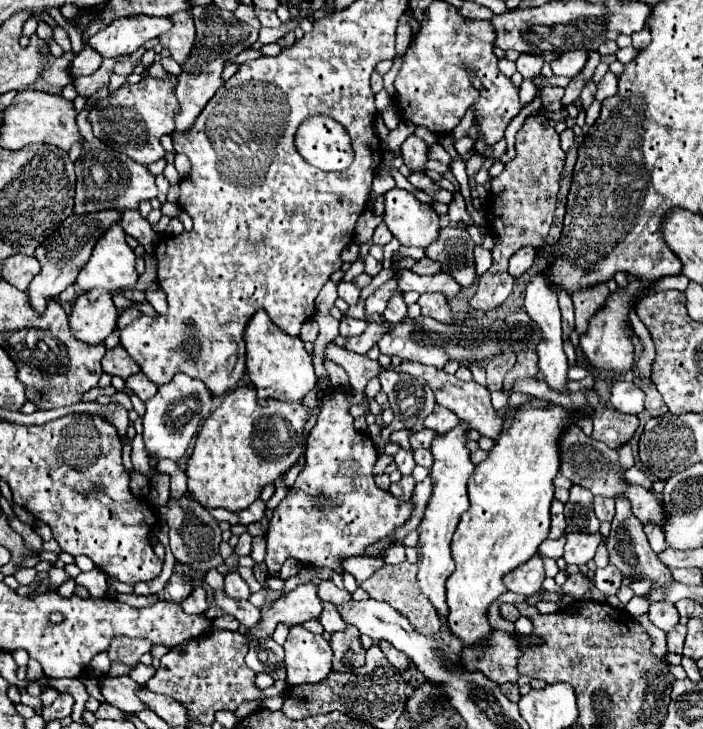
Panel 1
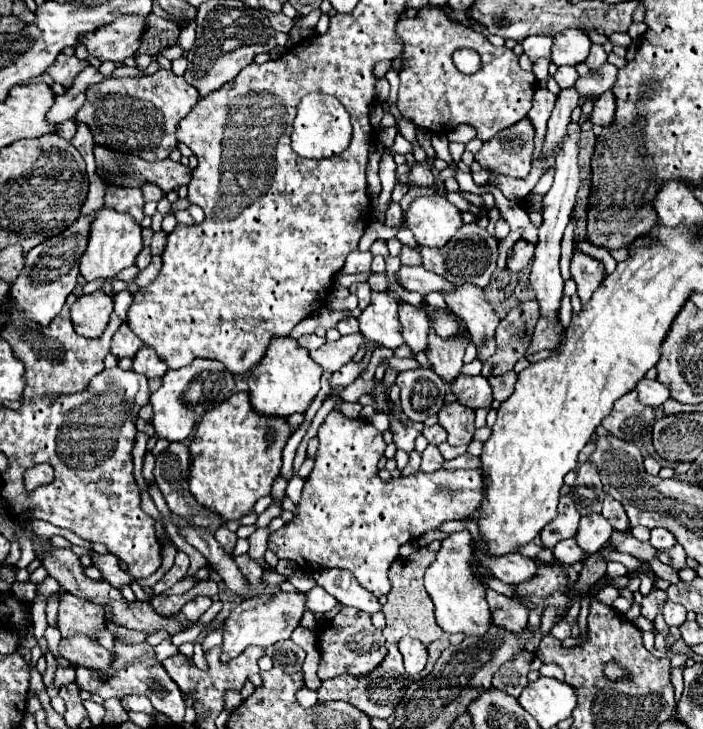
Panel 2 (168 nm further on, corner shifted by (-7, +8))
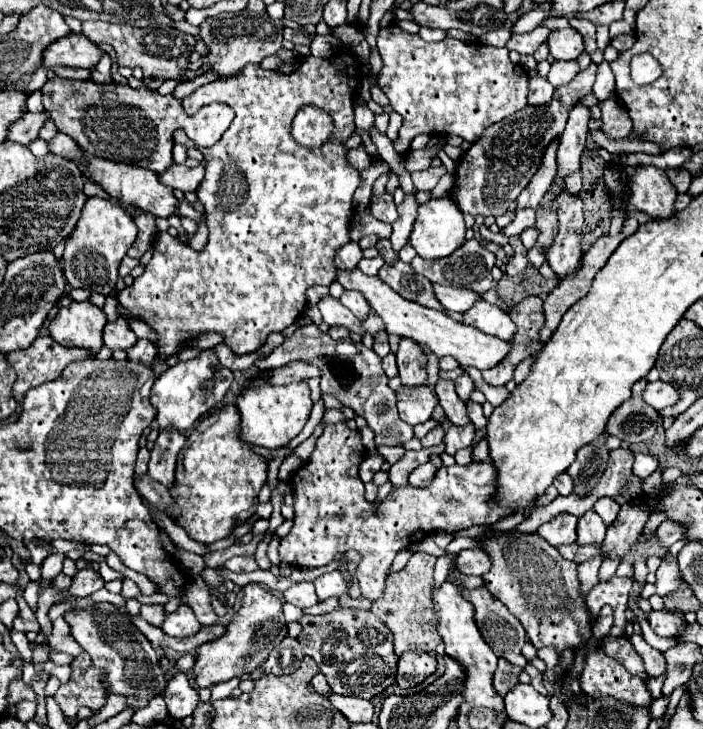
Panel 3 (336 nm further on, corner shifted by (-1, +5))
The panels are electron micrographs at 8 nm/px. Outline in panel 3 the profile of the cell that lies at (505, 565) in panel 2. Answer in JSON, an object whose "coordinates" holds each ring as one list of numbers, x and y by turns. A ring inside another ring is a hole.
{"coordinates":[[480,548,462,550,456,554,456,570,468,576,482,576,490,570,490,558]]}

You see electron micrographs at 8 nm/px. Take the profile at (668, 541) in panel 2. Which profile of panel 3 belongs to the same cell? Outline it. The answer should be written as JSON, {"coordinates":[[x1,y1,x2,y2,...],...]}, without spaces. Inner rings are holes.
{"coordinates":[[666,520,666,522,662,522,662,524,658,526,656,538,658,538,658,542,660,542,664,548,670,548,676,540,682,540,682,534,684,534,684,530,682,530,682,524,680,524,680,522,670,522,670,520]]}

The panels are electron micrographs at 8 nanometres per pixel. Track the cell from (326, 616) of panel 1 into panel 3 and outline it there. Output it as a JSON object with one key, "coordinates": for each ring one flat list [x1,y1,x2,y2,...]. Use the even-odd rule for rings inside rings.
{"coordinates":[[298,582,298,584,290,586,284,592,284,600,298,606,298,608,310,608,310,606,318,604,318,598,314,594,314,586,310,582]]}

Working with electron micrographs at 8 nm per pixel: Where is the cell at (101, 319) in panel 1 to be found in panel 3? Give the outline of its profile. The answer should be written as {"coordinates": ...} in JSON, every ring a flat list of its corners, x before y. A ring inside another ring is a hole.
{"coordinates":[[72,302,70,306,60,308,50,322,48,332,58,344,66,348,86,348,96,356,102,348,104,324,106,314,102,308,90,302]]}

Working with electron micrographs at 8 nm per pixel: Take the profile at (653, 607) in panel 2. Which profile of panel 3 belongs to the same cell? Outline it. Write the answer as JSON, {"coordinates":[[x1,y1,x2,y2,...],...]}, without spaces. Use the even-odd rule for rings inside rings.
{"coordinates":[[634,634,632,636,632,646,638,650,638,654,644,658,644,668,648,672,650,678,658,678,666,672,666,660,662,656,662,652,654,650,652,646,646,644,646,640,640,636,640,634]]}

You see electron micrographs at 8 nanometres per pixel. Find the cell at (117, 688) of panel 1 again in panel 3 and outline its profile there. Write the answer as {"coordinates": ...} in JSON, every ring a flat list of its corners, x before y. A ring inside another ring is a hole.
{"coordinates":[[62,618,52,622,52,634,48,638,48,644,56,652,68,652,72,656,78,656,82,652,82,646,78,646,78,642,72,638,70,626]]}

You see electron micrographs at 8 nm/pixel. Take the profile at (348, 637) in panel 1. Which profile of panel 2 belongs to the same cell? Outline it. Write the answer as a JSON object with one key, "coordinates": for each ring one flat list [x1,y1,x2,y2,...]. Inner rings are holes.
{"coordinates":[[342,607,332,621,324,623,318,635,318,647,322,653,318,677,322,681,332,679,336,675,344,675,344,673,366,675,372,671,372,667,376,667,386,657,382,631,378,631,370,623,370,617,364,611,356,611,354,607]]}

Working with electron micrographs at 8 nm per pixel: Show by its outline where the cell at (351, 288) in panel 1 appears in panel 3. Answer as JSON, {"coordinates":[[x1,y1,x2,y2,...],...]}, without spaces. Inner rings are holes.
{"coordinates":[[344,290,340,302,352,310,352,314,358,318,358,320,366,320,368,314,370,314,370,306,366,304,366,298,362,298,362,294,354,292,354,290]]}

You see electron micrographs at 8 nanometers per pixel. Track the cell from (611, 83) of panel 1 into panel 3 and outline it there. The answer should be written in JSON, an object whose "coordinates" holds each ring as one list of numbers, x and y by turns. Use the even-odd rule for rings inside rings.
{"coordinates":[[590,64,586,70,576,74,576,78,570,84,556,88,554,98,546,106,526,106,524,110,518,110,514,116,496,122,482,132,482,138,478,138,460,156,460,162,456,164,454,188,450,196,460,208,460,212,470,214,474,218,498,218,508,212,510,202,514,202,520,196,520,192,528,186,530,178,536,174,546,146,550,146,554,138,562,136,570,106,574,106,586,94,592,92,596,68,596,64]]}

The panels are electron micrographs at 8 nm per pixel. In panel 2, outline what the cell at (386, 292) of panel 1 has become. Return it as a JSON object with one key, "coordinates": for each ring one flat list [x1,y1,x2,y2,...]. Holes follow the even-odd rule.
{"coordinates":[[402,265,396,273,398,283,406,289,406,291,416,291,420,295,426,295,430,291,450,291,452,283,448,283,444,277,420,267,408,267]]}

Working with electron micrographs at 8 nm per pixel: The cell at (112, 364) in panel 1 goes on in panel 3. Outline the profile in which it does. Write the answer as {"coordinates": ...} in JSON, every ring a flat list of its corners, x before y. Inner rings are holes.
{"coordinates":[[116,318,114,322,108,322,104,328,104,344,110,350,128,350,136,342,136,334,130,330,130,324,126,318]]}

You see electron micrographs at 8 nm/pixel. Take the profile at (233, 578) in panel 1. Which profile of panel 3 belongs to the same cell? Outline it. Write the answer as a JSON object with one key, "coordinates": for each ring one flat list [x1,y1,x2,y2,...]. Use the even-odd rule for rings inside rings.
{"coordinates":[[236,556,236,558,230,558,224,568,232,570,232,572,254,572,258,570,258,564,254,560,254,556]]}

